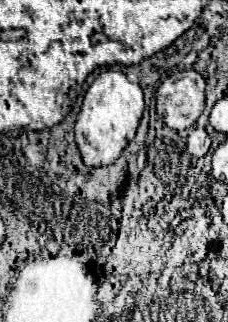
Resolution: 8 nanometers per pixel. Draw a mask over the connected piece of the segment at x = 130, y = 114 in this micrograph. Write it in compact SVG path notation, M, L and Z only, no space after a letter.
M120 69L102 71L88 87L74 125L76 143L84 163L90 167L114 163L120 157L122 149L134 139L142 111L144 111L142 87L138 83L128 81L128 77Z

